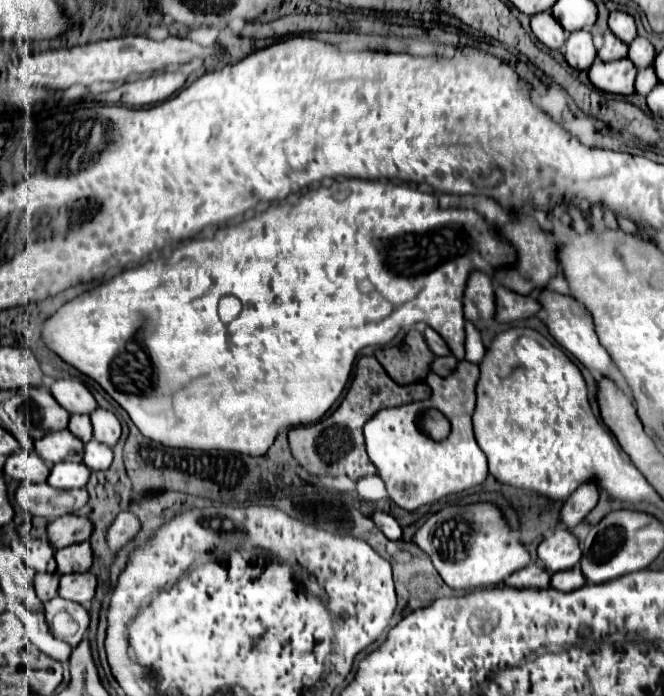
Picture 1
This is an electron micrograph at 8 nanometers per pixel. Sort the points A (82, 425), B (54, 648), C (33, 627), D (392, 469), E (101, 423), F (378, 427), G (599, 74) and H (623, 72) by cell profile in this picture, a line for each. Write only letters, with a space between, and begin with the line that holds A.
A
B C
D F
E
G H

